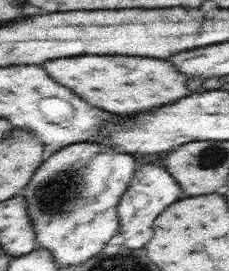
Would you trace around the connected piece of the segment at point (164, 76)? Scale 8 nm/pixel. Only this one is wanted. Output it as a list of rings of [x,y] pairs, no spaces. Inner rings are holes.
[[[78,56],[78,58],[56,58],[44,62],[44,68],[56,82],[74,90],[88,104],[120,116],[152,110],[156,106],[164,106],[188,96],[186,76],[180,74],[170,62],[158,58]]]

